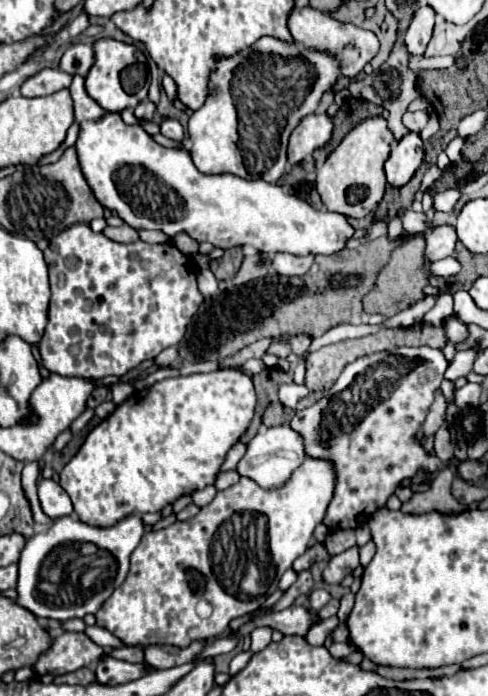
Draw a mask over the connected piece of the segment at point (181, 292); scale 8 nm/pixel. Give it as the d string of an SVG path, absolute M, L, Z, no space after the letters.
M76 223L58 233L44 249L50 269L52 299L48 307L48 325L38 343L42 365L62 377L100 379L106 375L124 375L142 361L154 359L160 351L178 345L194 313L202 303L196 285L198 267L172 243L150 245L146 241L116 243L104 233L94 233L88 225Z

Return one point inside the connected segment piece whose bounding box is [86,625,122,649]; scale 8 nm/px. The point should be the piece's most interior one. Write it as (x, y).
(99, 635)

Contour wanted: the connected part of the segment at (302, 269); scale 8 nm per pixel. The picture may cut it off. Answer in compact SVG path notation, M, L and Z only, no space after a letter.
M276 253L272 259L272 269L280 275L304 275L314 263L314 255L290 255L290 253Z

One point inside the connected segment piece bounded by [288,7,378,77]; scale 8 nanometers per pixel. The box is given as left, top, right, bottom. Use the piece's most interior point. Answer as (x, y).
(312, 28)

